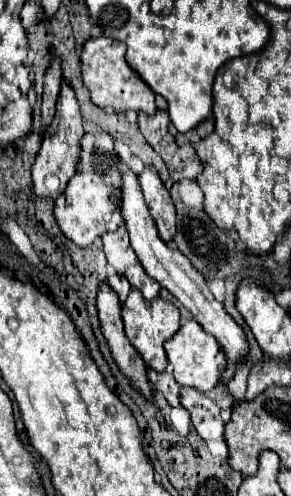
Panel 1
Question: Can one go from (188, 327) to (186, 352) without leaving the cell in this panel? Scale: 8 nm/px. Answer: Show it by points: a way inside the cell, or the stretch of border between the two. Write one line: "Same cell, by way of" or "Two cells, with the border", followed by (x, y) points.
Same cell, by way of (188, 340)

